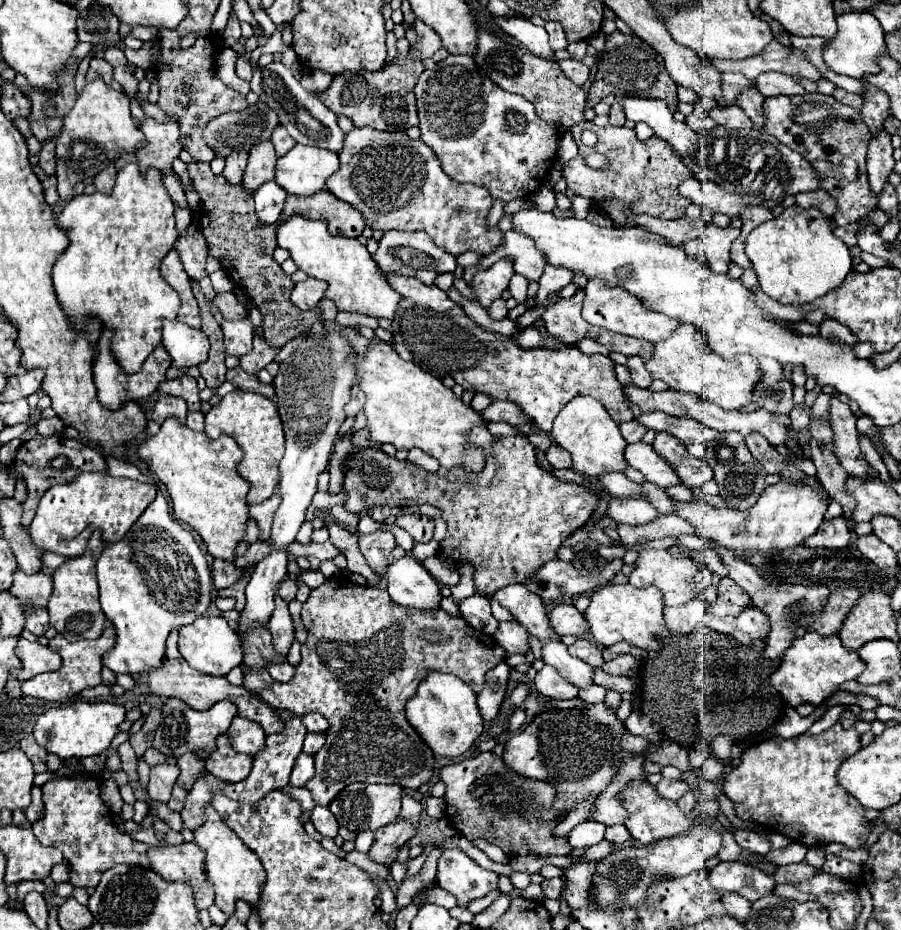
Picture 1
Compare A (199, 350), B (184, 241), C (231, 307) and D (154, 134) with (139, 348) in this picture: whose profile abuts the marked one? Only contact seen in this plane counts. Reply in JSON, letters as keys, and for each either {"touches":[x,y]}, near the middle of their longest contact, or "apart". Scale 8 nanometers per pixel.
{"A":{"touches":[162,326]},"B":{"touches":[175,240]},"C":"apart","D":{"touches":[148,168]}}

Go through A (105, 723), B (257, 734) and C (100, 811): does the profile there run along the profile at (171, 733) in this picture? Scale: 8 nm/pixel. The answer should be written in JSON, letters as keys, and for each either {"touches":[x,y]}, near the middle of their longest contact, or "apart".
{"A":"apart","B":{"touches":[230,724]},"C":"apart"}

